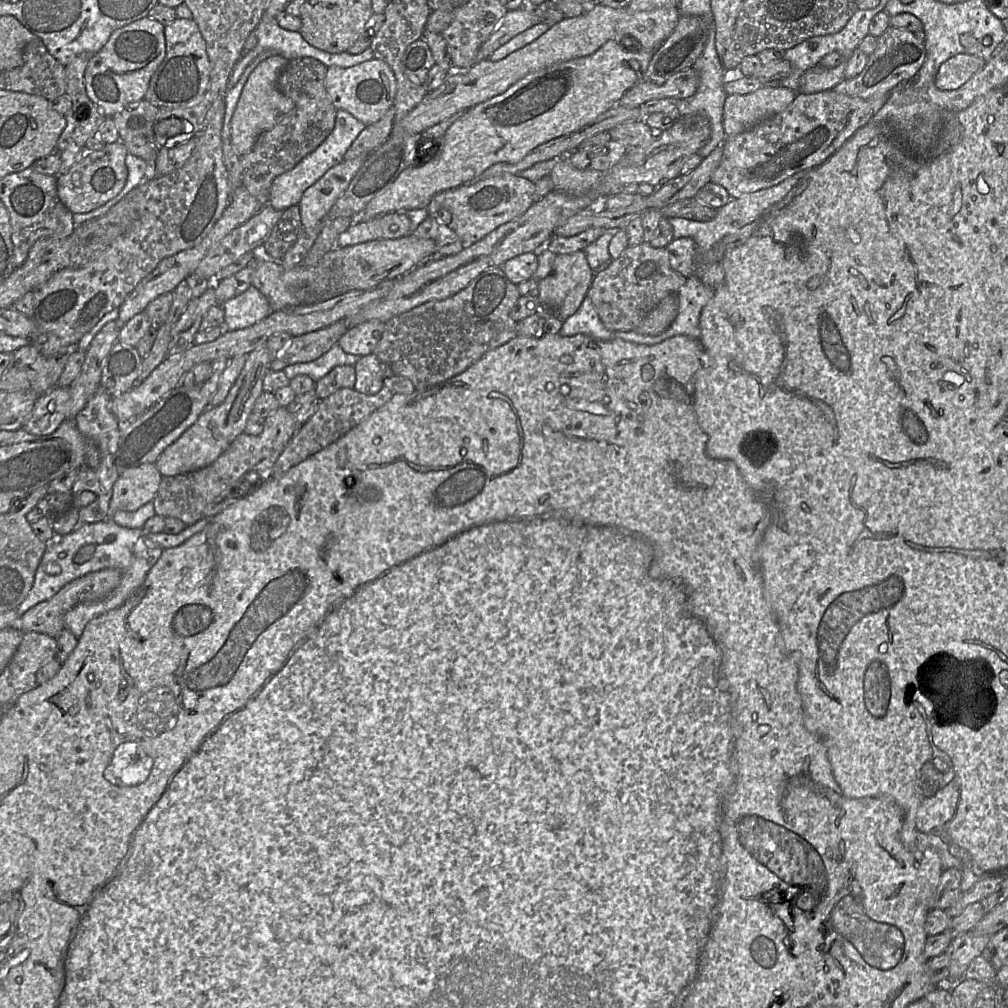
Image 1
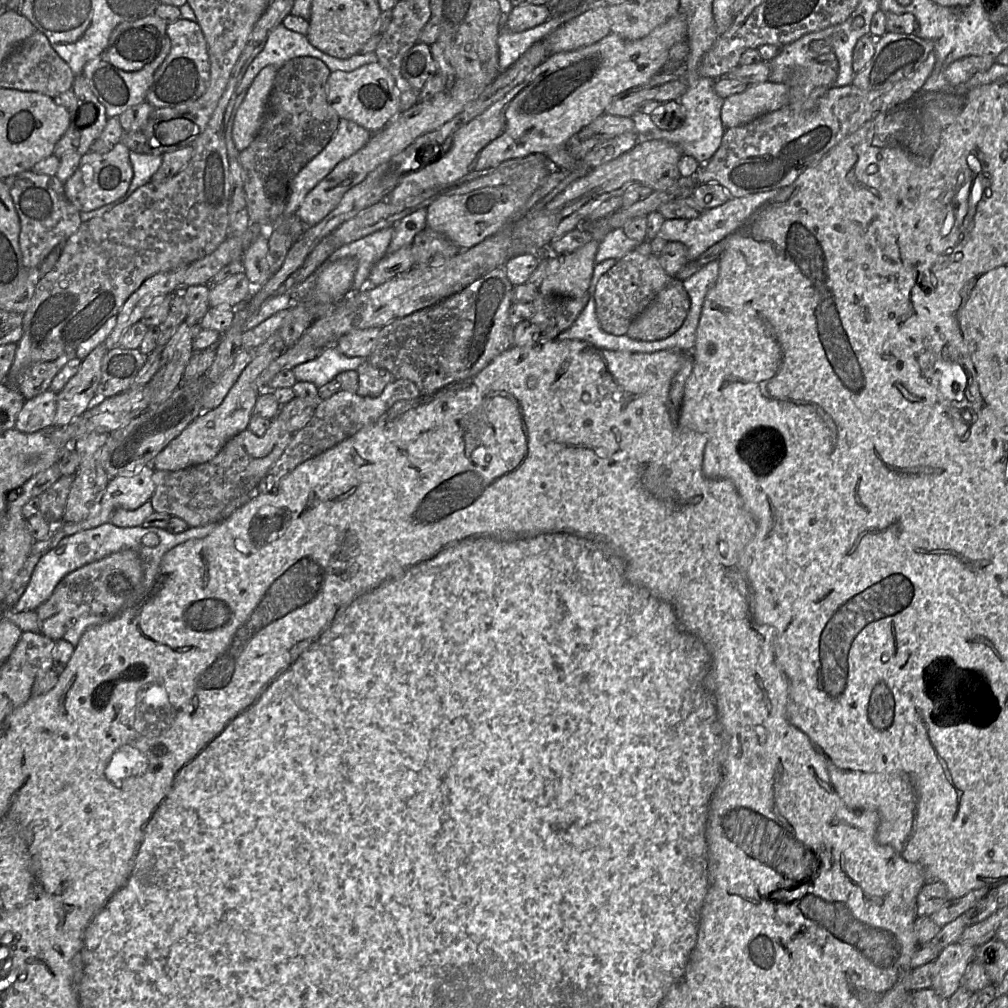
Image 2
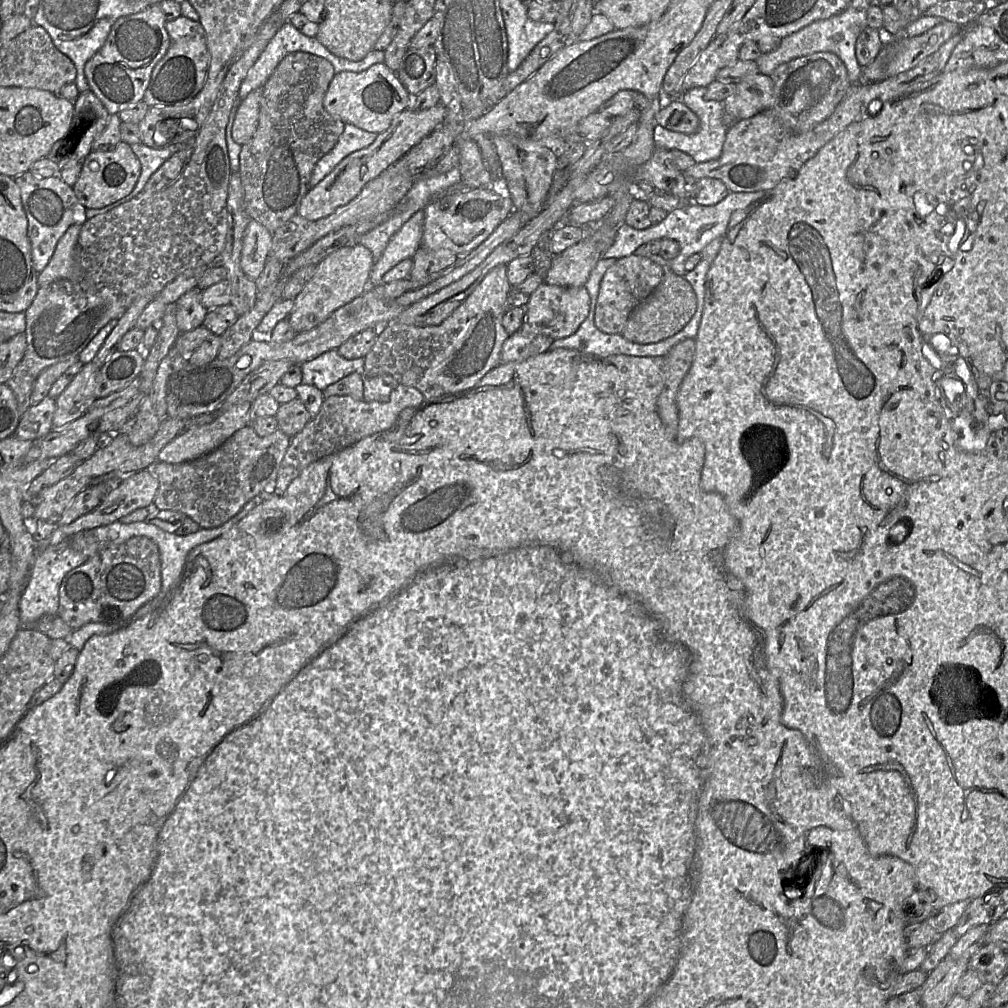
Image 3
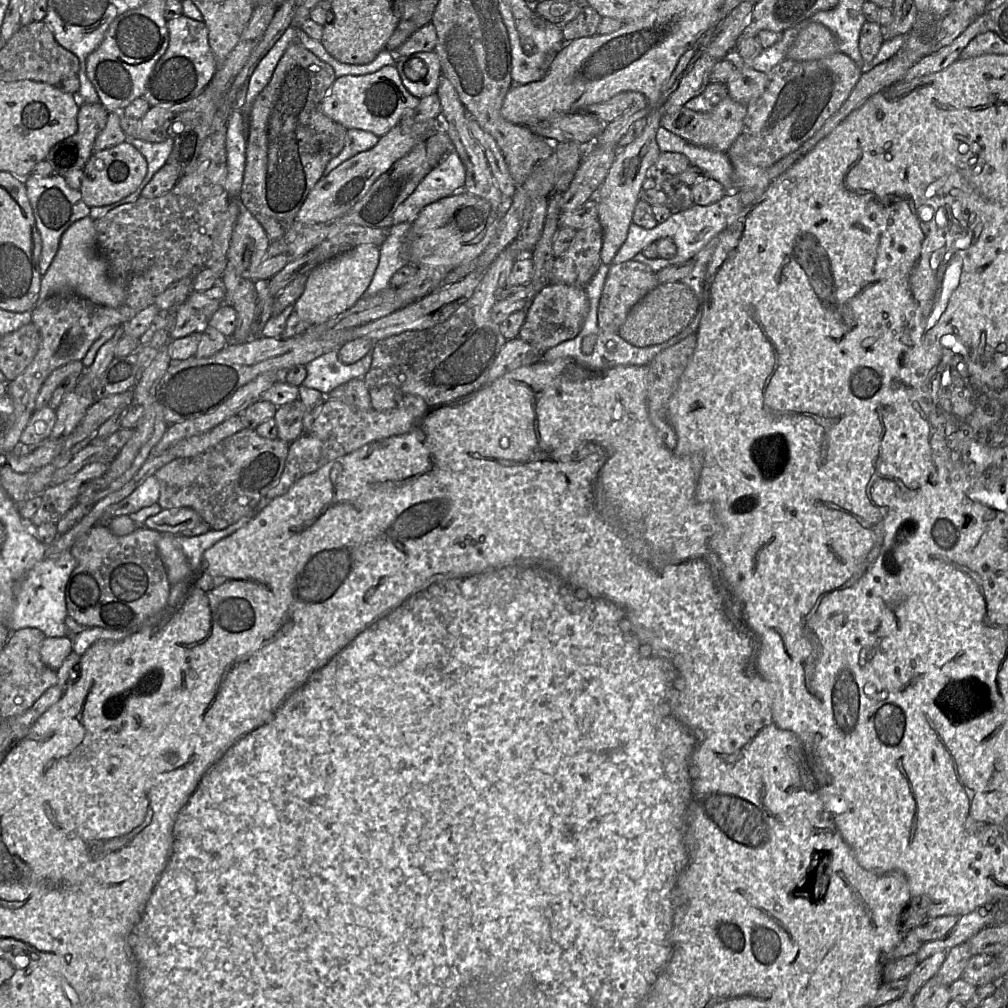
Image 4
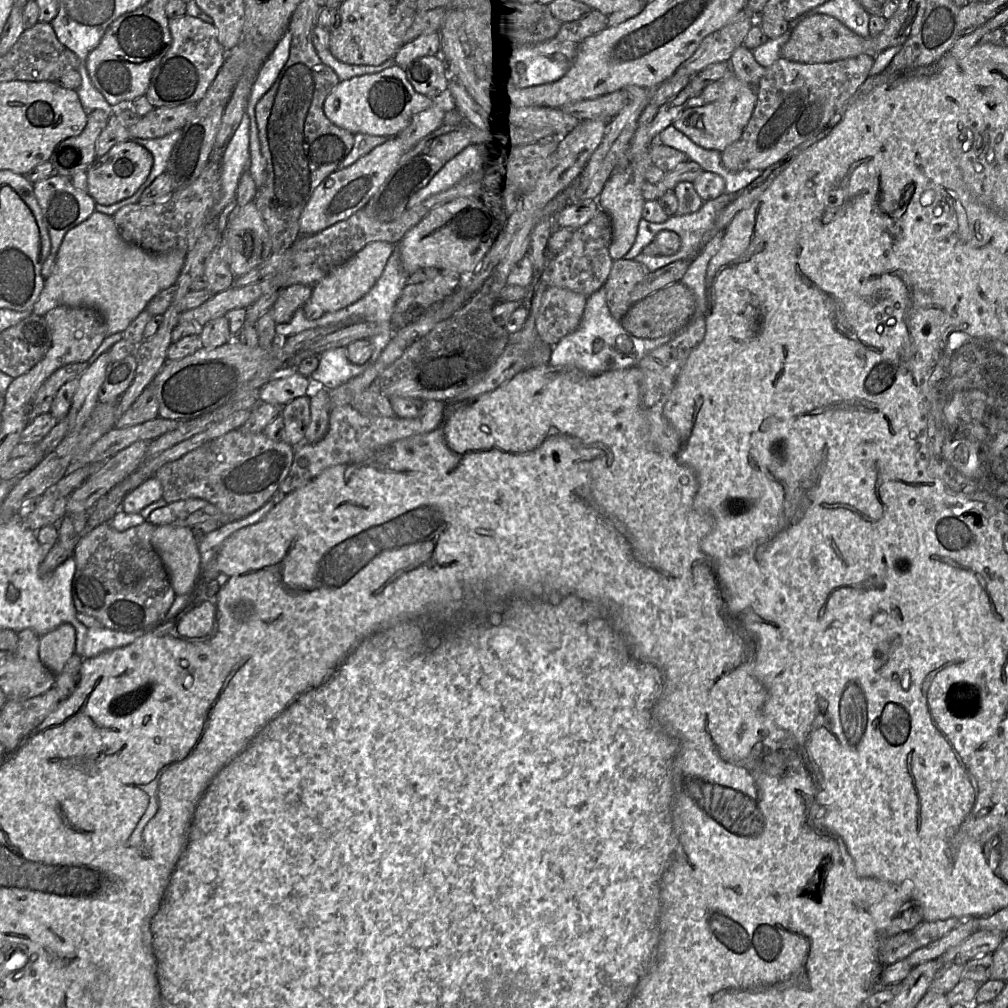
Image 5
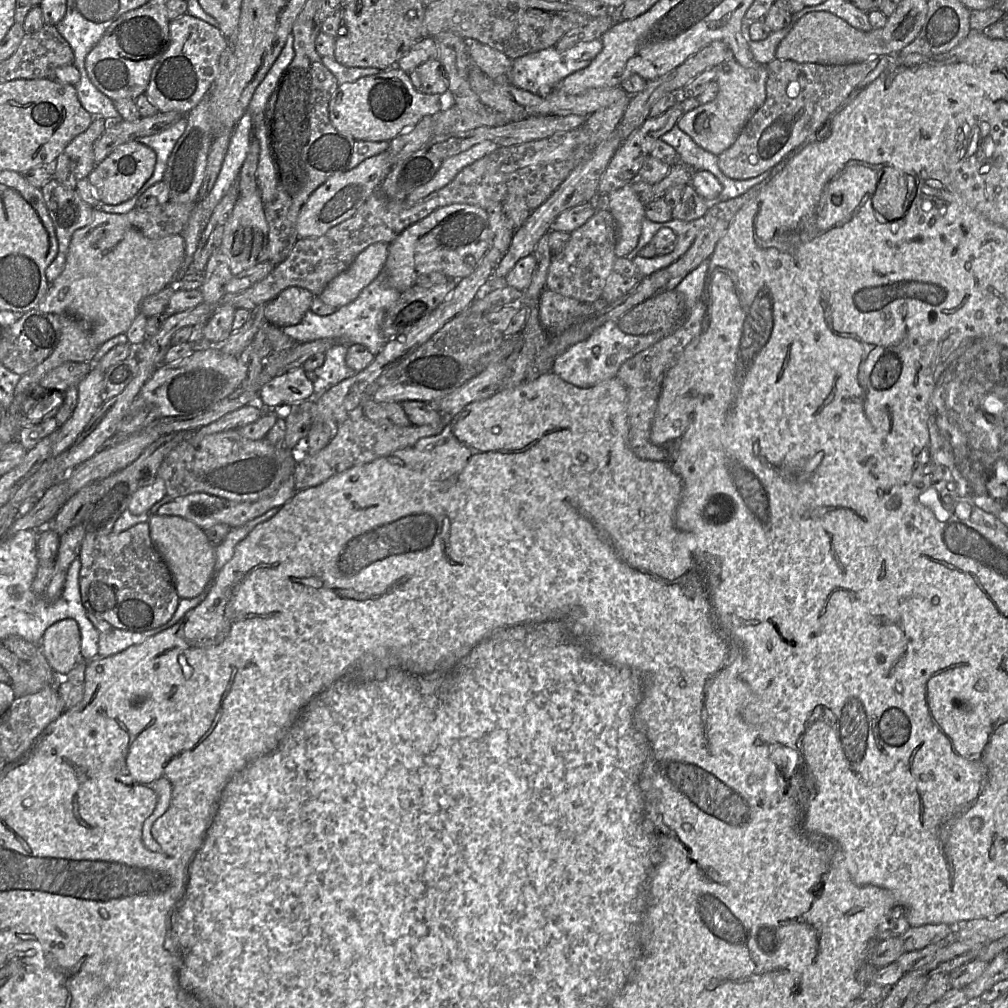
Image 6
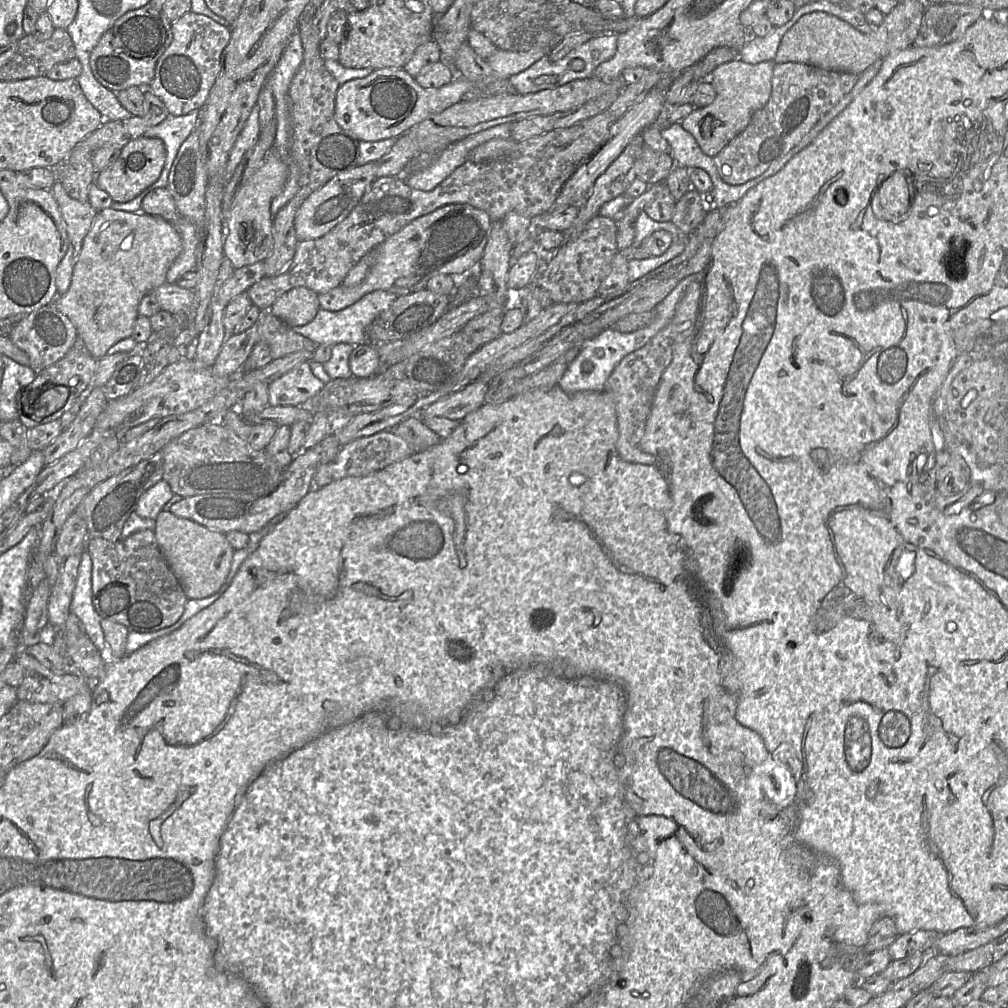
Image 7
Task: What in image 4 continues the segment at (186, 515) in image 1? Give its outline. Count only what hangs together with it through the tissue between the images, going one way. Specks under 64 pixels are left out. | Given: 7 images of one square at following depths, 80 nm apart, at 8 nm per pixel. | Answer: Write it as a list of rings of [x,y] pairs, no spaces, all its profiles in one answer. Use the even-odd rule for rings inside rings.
[[[244,428],[200,454],[176,458],[153,474],[160,486],[157,503],[163,510],[191,508],[202,517],[211,530],[224,529],[252,512],[266,494],[277,485],[285,467],[289,444],[279,438],[263,438],[254,429]]]

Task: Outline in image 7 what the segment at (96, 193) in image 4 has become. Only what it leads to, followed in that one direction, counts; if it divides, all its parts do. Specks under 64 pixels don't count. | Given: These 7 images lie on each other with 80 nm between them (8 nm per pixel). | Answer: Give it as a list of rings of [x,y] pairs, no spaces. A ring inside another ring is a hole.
[[[138,137],[127,143],[118,158],[107,168],[96,173],[94,183],[108,193],[113,202],[126,203],[155,183],[163,170],[166,150],[158,138]]]

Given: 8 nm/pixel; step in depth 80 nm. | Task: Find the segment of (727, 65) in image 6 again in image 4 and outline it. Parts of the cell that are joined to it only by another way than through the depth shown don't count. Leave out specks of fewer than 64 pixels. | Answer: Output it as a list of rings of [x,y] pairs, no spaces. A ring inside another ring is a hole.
[[[728,95],[709,112],[696,112],[683,106],[673,113],[664,114],[660,126],[694,145],[725,152],[741,134],[746,114],[747,105]]]

